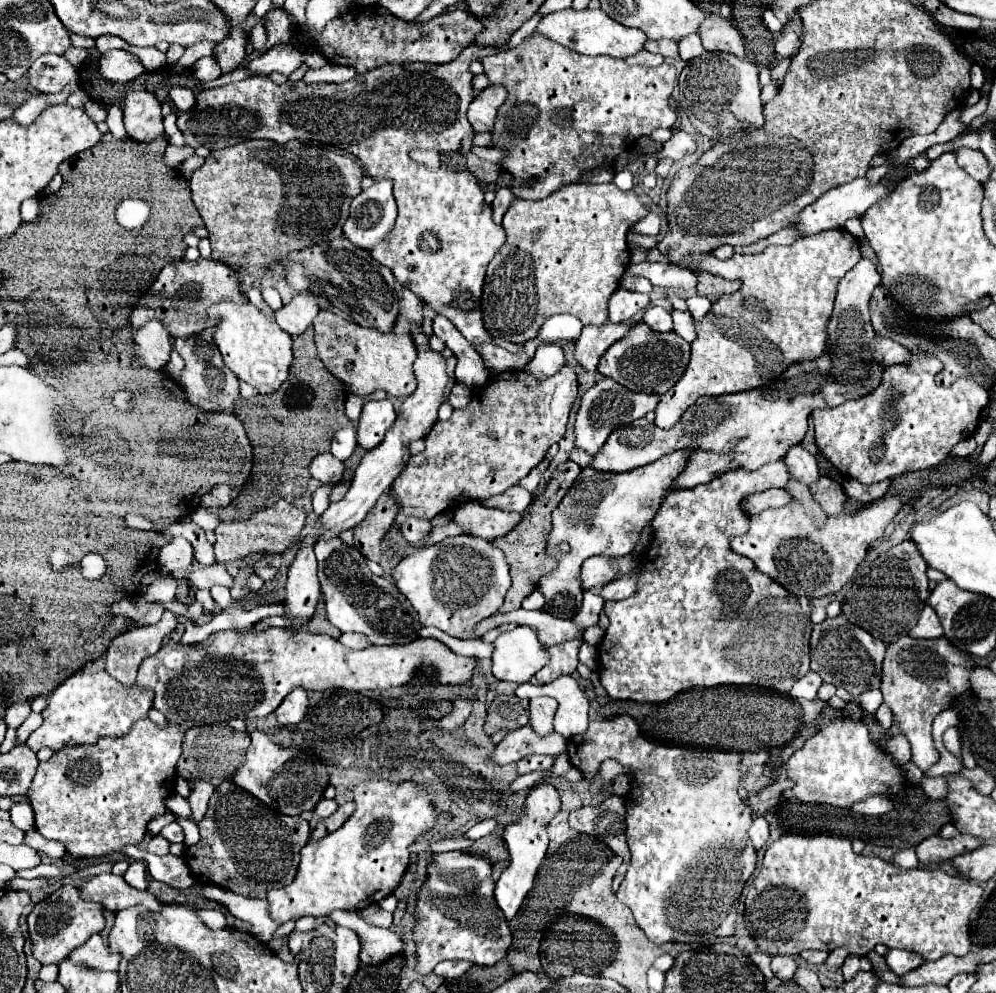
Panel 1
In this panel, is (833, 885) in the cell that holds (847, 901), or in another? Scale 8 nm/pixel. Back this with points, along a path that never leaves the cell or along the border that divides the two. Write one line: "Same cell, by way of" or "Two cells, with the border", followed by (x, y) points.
Same cell, by way of (840, 893)

